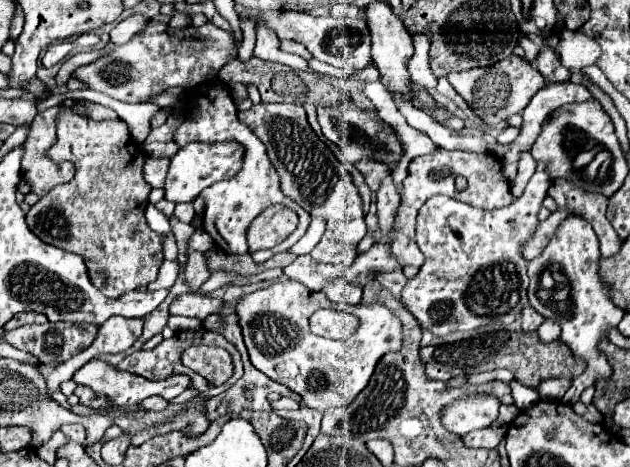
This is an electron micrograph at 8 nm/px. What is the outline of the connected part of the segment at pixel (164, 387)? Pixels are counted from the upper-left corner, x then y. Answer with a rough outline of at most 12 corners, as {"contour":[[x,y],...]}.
{"contour":[[102,360],[84,364],[72,380],[118,406],[148,396],[176,398],[188,376],[146,380]]}

